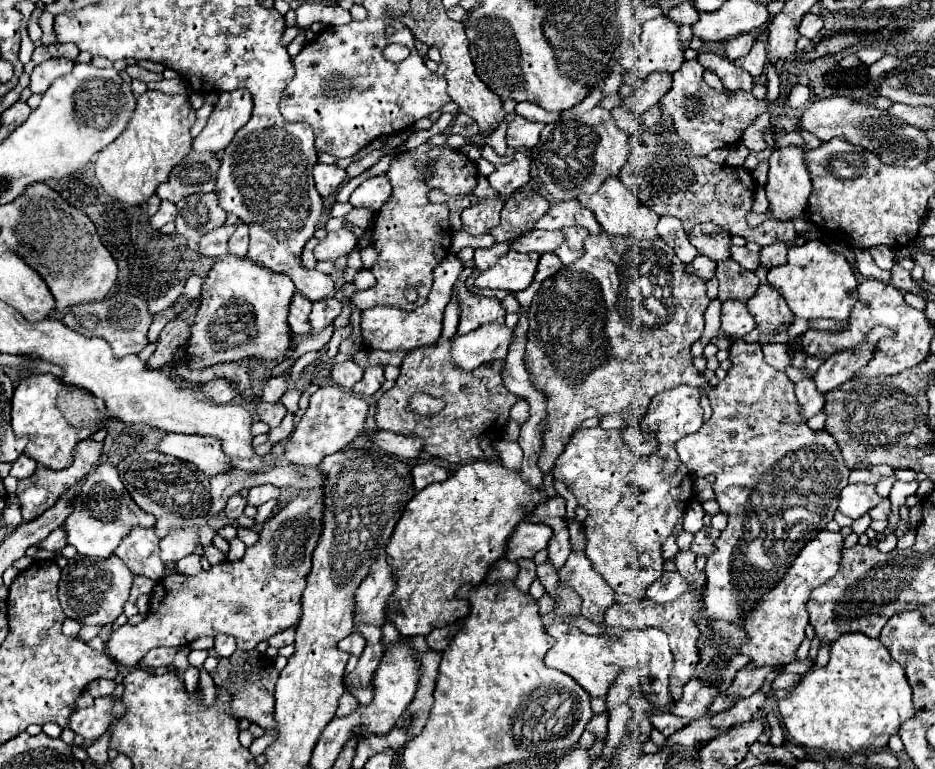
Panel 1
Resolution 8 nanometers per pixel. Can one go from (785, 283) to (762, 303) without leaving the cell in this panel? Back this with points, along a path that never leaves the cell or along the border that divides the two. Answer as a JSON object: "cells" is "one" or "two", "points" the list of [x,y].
{"cells":"two","points":[[768,283],[777,292],[781,293],[790,311],[793,311],[796,317]]}

